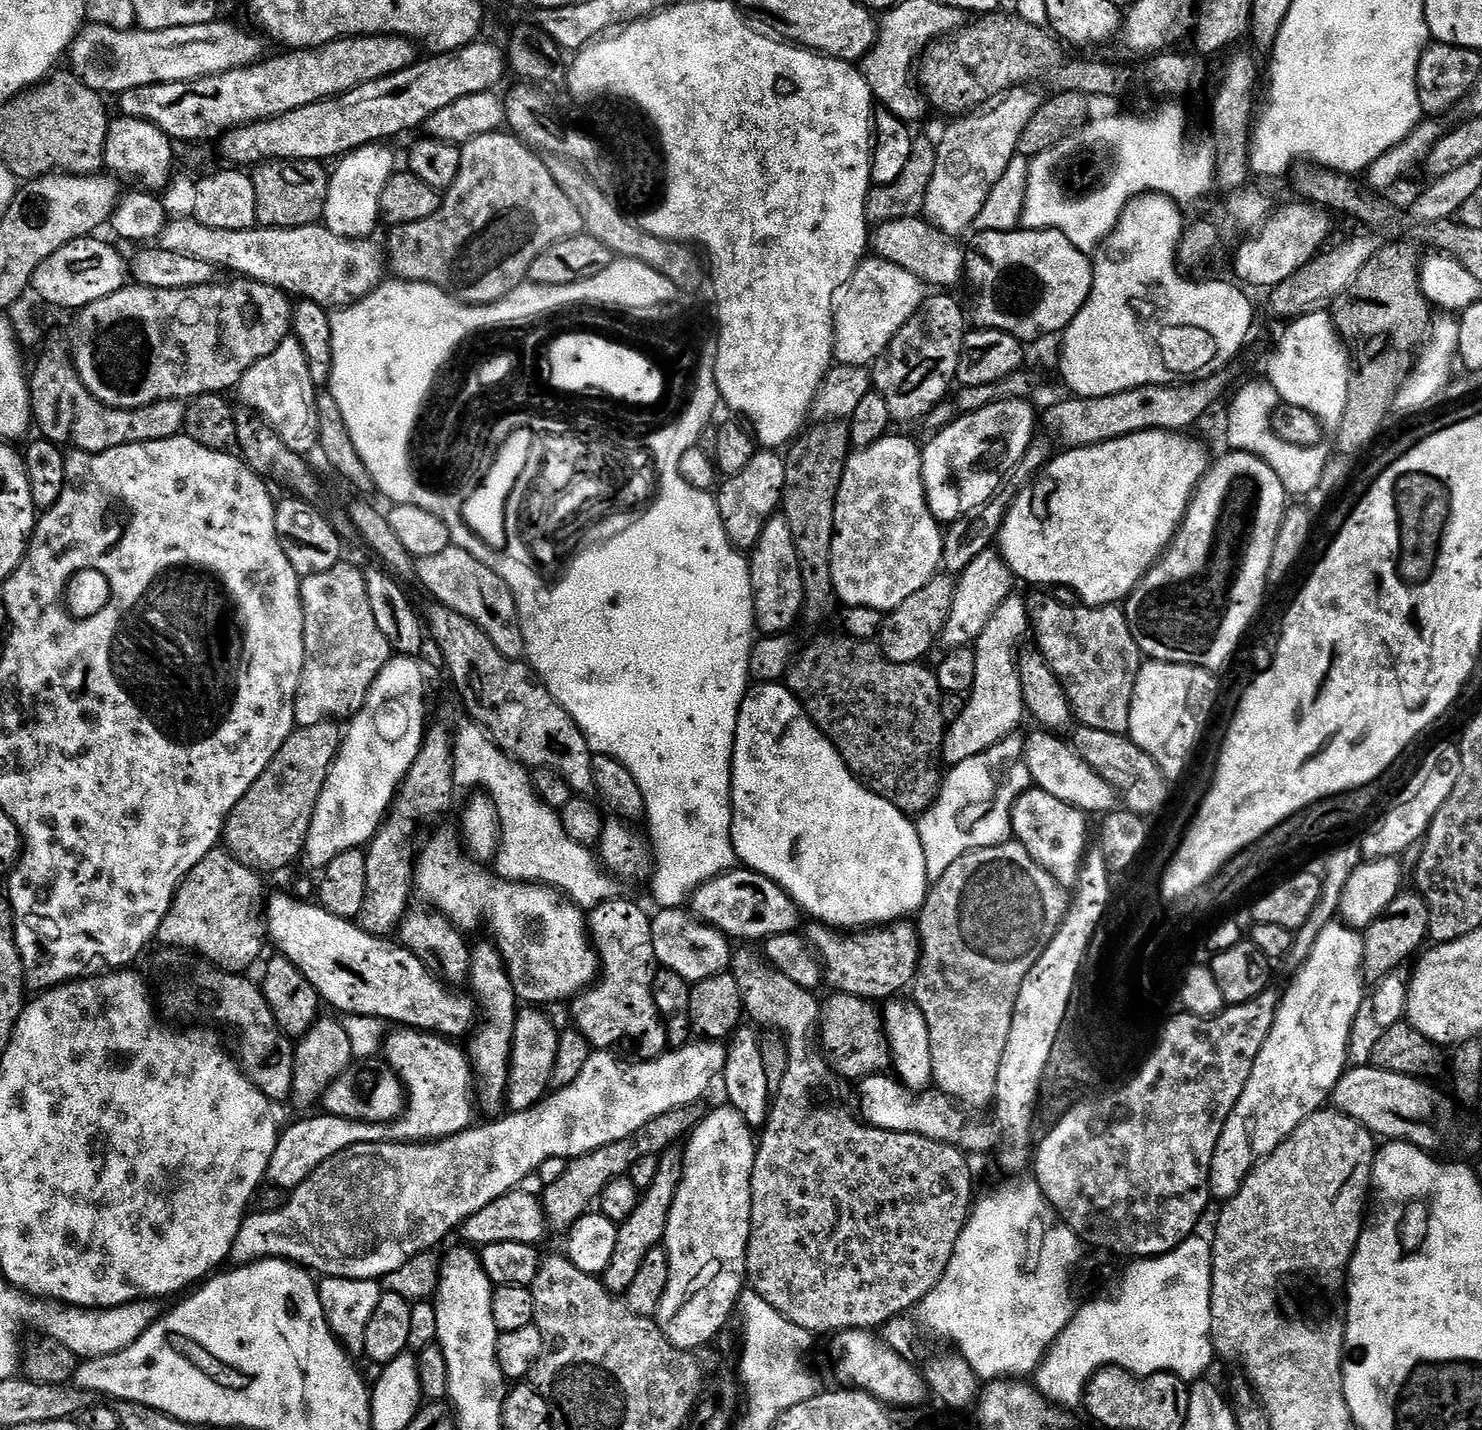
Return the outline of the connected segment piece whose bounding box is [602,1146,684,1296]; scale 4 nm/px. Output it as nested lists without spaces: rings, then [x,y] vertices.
[[[673,1146],[660,1154],[658,1162],[654,1182],[641,1197],[639,1207],[619,1225],[618,1245],[615,1246],[610,1266],[602,1274],[604,1285],[613,1295],[622,1296],[629,1291],[636,1278],[636,1270],[641,1268],[651,1250],[659,1247],[664,1241],[673,1198],[676,1197],[677,1188],[684,1177],[683,1151]]]

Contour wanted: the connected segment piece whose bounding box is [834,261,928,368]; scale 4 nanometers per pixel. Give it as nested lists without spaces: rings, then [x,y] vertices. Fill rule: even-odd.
[[[883,261],[877,263],[878,266],[874,267],[866,282],[864,290],[858,296],[858,304],[855,306],[854,316],[856,321],[853,322],[853,332],[850,333],[846,340],[841,339],[838,347],[835,349],[834,356],[837,363],[844,364],[843,367],[867,367],[868,363],[874,361],[876,358],[881,358],[891,349],[890,344],[894,338],[901,332],[902,328],[923,309],[926,302],[924,294],[927,290],[925,283],[919,279],[910,270],[905,267],[897,265],[892,262]]]

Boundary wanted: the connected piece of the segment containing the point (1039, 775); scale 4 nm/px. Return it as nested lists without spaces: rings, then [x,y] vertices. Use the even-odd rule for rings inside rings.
[[[1038,730],[1032,737],[1026,740],[1026,765],[1035,787],[1042,789],[1044,792],[1055,796],[1056,798],[1069,802],[1082,810],[1088,808],[1102,808],[1106,804],[1106,792],[1108,785],[1103,778],[1093,770],[1088,763],[1083,760],[1081,755],[1066,741],[1062,742],[1057,735],[1046,730]]]

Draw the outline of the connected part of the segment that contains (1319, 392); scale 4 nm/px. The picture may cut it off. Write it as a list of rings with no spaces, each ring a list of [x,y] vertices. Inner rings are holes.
[[[1324,308],[1307,311],[1288,323],[1290,324],[1280,336],[1278,350],[1266,364],[1265,377],[1279,391],[1287,405],[1309,411],[1327,431],[1334,430],[1340,424],[1343,425],[1352,400],[1350,388],[1352,390],[1354,386],[1354,368],[1350,366],[1350,356],[1336,332],[1331,314],[1324,311]]]

